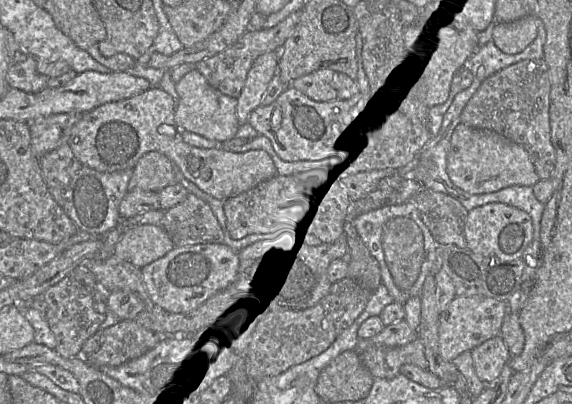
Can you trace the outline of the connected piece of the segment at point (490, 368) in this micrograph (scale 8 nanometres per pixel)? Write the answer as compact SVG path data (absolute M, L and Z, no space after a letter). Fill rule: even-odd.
M500 335L471 350L471 356L476 374L486 386L496 381L511 358L508 348Z

